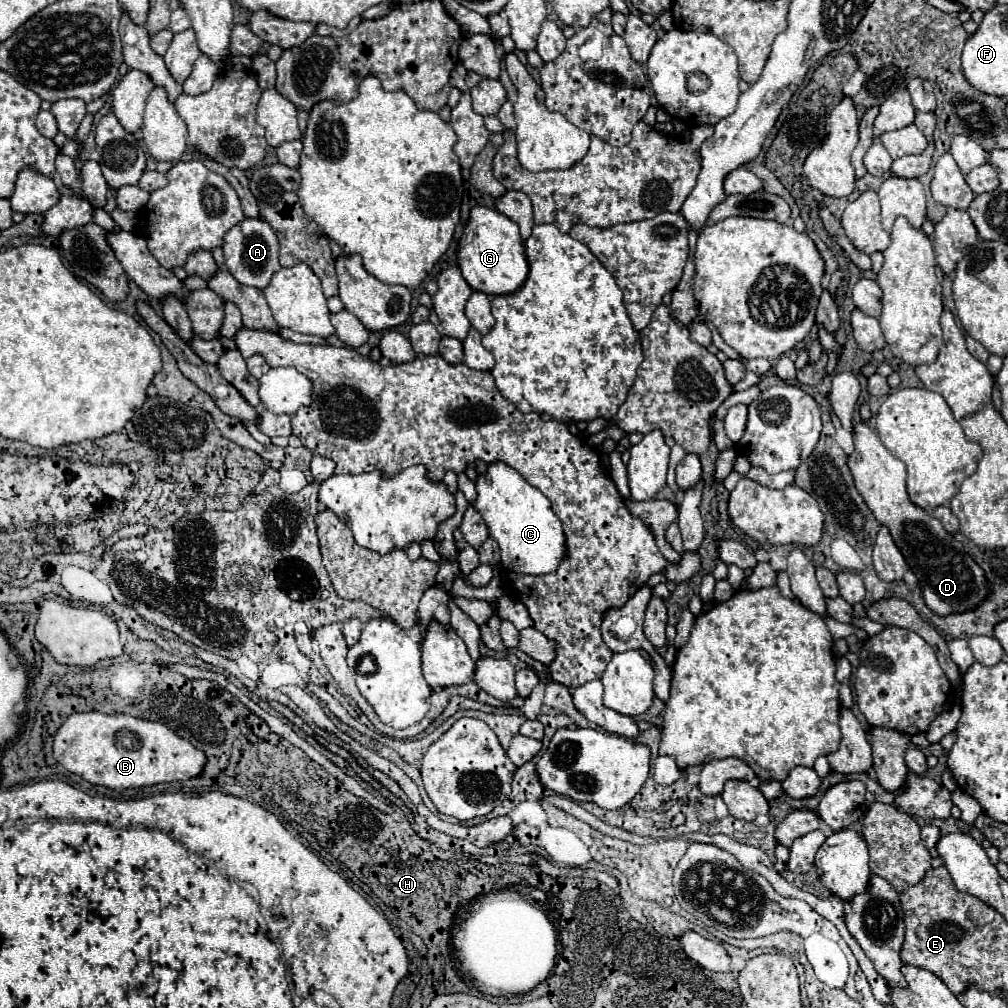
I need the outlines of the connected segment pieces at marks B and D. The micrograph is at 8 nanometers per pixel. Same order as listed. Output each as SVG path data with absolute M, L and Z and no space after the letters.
M78 712L68 716L54 734L54 758L66 770L78 774L90 784L112 790L190 780L196 778L208 762L204 750L180 738L162 722L150 722L128 714L102 712Z
M862 420L854 424L854 452L848 456L848 468L852 470L854 484L874 518L890 528L890 534L904 554L910 570L918 578L924 578L918 582L924 592L926 606L940 616L976 608L988 596L982 568L964 552L962 544L948 534L934 516L928 516L922 508L910 502L906 494L904 462L898 460L880 442L878 434Z

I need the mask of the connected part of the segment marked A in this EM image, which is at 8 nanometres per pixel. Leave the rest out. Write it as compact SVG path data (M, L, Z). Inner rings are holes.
M244 218L240 224L232 226L226 236L224 236L224 258L226 258L226 268L230 274L246 286L254 286L258 290L266 288L270 282L272 274L280 268L278 262L278 238L274 230L270 228L268 222L264 220L254 220L254 218Z

